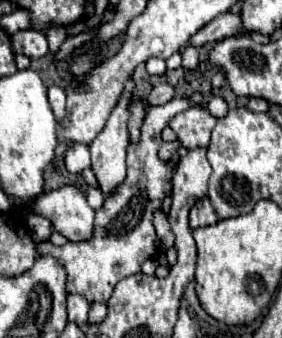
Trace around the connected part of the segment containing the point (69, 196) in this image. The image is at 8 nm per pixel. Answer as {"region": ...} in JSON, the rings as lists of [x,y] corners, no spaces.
{"region":[[[66,184],[58,190],[42,194],[32,212],[48,218],[56,232],[72,242],[88,240],[94,228],[94,210],[76,184]]]}

